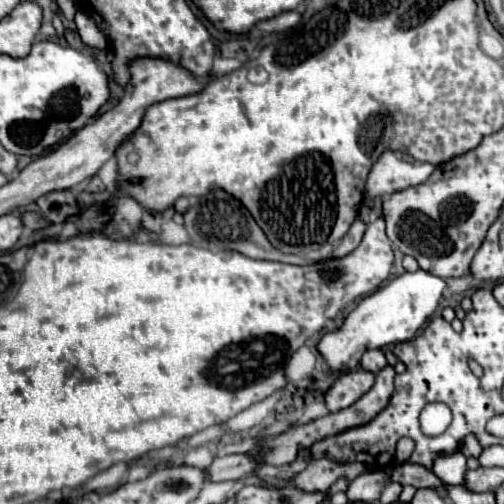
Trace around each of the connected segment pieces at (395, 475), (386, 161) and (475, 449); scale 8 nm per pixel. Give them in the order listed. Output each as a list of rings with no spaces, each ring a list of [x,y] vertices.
[[[406,462],[406,464],[398,466],[396,470],[392,470],[390,482],[398,482],[402,486],[410,484],[416,490],[422,490],[424,486],[432,486],[432,490],[436,490],[436,492],[442,492],[444,490],[444,482],[434,472],[426,470],[424,466],[410,464],[410,462]]]
[[[386,150],[368,174],[366,196],[374,198],[406,190],[408,186],[418,186],[430,178],[432,170],[432,164],[410,164],[396,158],[392,150]]]
[[[466,436],[460,444],[460,452],[466,456],[466,458],[478,458],[482,454],[482,446],[478,444],[478,440],[474,436]]]

